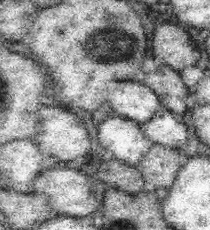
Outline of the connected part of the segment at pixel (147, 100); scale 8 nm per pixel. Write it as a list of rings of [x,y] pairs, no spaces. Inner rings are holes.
[[[135,80],[114,81],[110,83],[108,91],[112,112],[140,125],[150,121],[161,107],[158,95]]]

